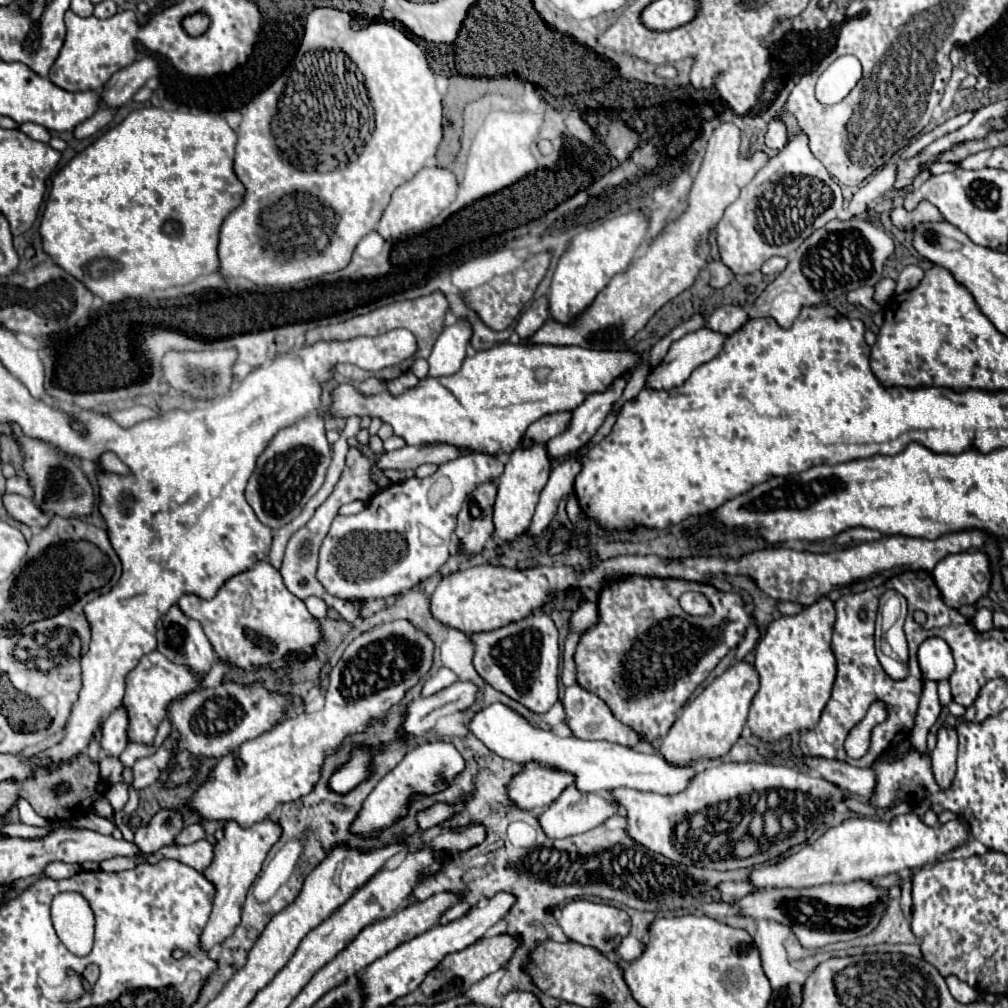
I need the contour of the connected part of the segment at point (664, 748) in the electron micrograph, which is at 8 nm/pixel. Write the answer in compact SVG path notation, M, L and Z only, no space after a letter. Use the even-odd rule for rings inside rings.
M746 661L734 663L730 669L726 669L724 675L716 677L694 701L682 707L680 717L662 739L660 755L666 757L670 765L694 765L704 759L722 759L740 739L740 731L746 725L748 709L758 687L760 683L754 667Z

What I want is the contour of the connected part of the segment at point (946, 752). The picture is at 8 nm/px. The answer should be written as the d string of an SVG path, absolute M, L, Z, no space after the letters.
M952 727L938 729L938 745L930 753L932 773L938 781L940 789L948 789L954 781L956 773L956 749L958 749L958 735Z

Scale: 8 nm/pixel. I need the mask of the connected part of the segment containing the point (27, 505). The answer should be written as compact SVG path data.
M4 495L4 507L14 519L18 519L28 527L46 527L50 523L50 517L42 513L42 509L38 509L34 501L28 497Z

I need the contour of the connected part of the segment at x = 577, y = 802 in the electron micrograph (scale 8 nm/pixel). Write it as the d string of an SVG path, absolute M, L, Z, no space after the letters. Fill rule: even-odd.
M570 785L562 791L562 795L550 807L544 809L544 813L538 817L538 823L540 823L542 831L546 833L546 837L564 839L564 837L572 837L578 833L586 833L586 831L602 825L616 811L618 811L618 805L612 799L598 795L598 793L582 793L574 785Z

